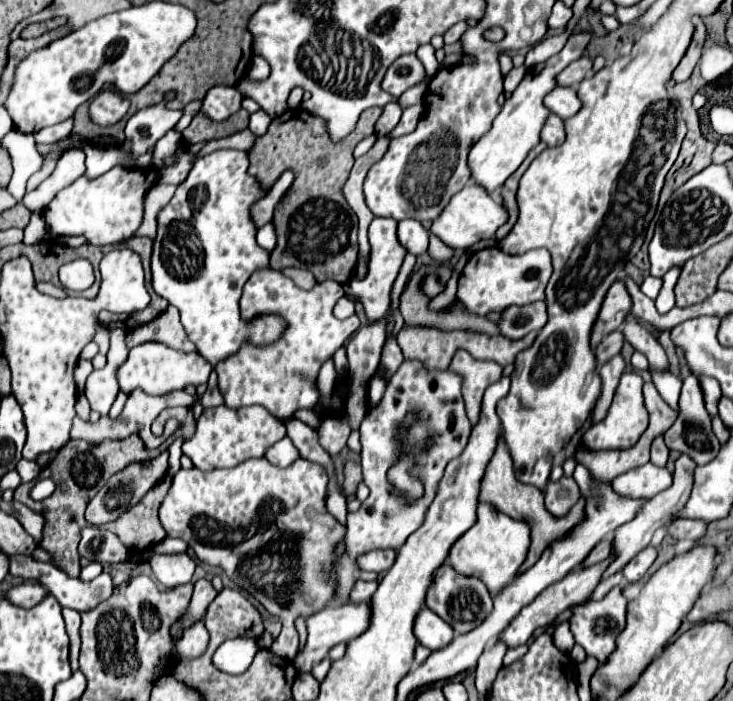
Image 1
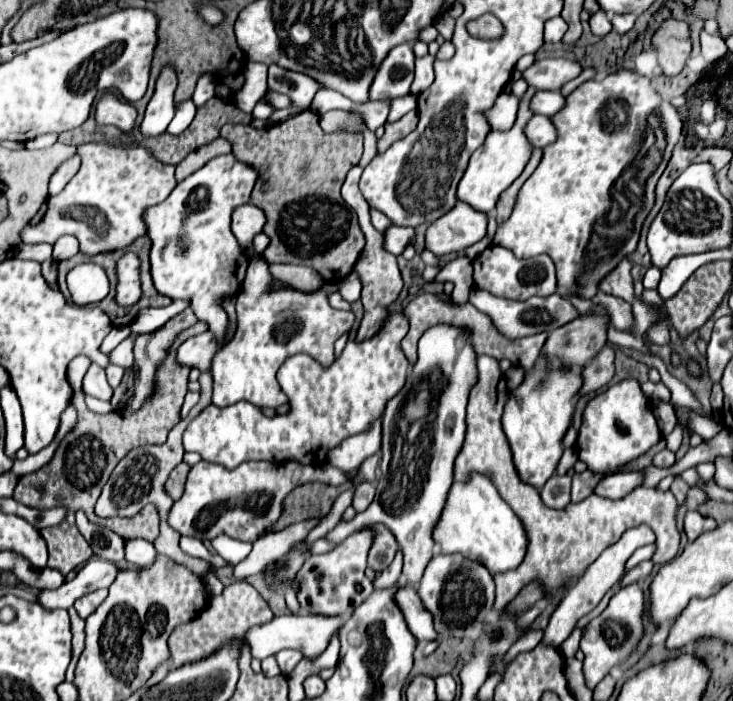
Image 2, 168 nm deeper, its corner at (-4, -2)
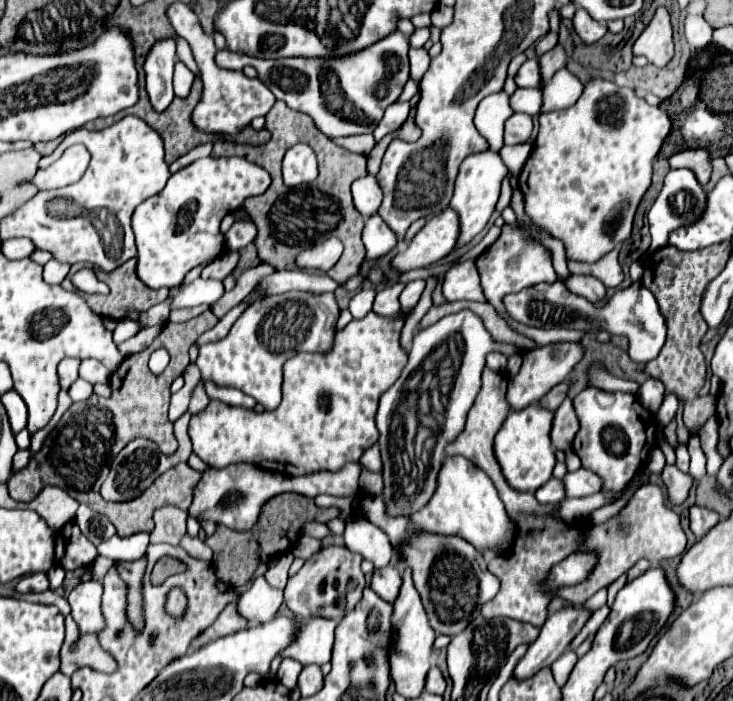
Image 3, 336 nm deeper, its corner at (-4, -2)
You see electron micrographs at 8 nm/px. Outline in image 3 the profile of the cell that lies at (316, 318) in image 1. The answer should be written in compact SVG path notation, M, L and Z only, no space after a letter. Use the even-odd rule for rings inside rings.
M287 291L283 295L271 295L251 303L231 327L229 335L217 343L207 343L199 349L197 367L201 369L201 381L193 391L188 411L195 415L209 404L205 392L205 379L211 379L219 387L239 389L265 409L275 409L281 403L281 367L283 363L301 353L327 353L333 347L335 323L339 305L333 293L305 293Z

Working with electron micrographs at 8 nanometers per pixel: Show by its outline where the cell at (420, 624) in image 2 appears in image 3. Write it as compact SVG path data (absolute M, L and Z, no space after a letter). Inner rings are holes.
M387 565L383 569L375 569L375 573L371 577L371 589L377 595L381 595L381 599L385 599L387 603L395 603L397 591L401 589L399 569L393 565Z

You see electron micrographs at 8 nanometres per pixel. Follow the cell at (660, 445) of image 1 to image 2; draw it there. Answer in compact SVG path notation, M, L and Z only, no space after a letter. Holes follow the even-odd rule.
M667 449L659 451L659 453L653 457L653 465L657 465L657 467L671 467L673 463L675 463L675 453L671 453L671 451L667 451Z

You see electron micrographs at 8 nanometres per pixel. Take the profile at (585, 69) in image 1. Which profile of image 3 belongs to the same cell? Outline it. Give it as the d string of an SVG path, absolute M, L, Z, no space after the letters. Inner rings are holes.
M527 59L517 77L515 77L517 87L537 87L541 89L541 69L539 69L539 61L537 59Z

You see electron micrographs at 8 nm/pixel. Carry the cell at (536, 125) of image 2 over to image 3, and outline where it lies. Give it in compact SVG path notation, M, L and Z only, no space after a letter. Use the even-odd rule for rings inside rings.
M515 113L505 123L505 145L527 143L533 133L533 119L525 113Z

